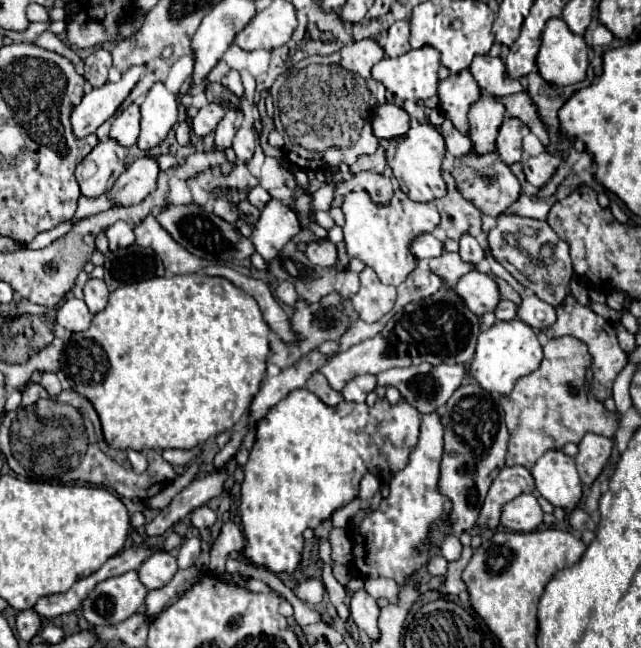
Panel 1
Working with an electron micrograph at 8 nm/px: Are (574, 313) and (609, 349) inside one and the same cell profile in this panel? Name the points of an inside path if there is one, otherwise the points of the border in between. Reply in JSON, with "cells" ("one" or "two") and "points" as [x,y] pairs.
{"cells":"one","points":[[580,333]]}

